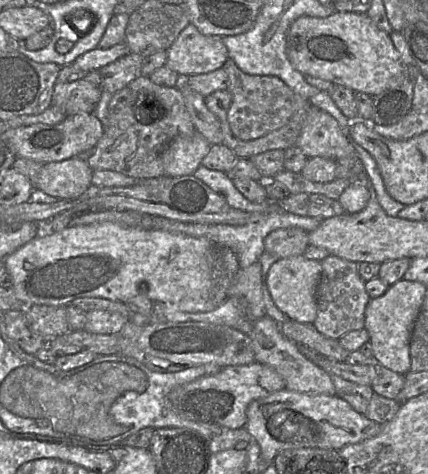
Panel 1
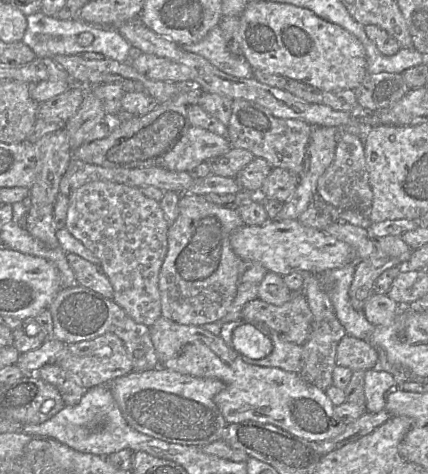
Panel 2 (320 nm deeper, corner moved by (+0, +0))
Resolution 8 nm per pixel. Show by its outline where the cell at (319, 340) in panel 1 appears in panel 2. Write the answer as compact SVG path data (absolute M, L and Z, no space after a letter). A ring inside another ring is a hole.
M297 292L281 306L259 298L251 300L242 308L240 319L259 329L265 326L275 331L282 340L302 346L310 335L313 314L306 297Z

